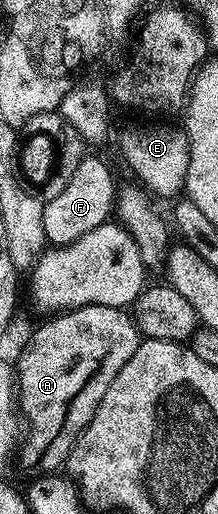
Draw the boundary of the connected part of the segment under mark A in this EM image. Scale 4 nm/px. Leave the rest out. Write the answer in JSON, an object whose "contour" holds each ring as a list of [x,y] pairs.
{"contour":[[[89,304],[47,320],[50,321],[40,325],[23,346],[18,364],[16,360],[16,404],[25,424],[24,436],[26,432],[26,441],[20,444],[22,464],[26,468],[42,467],[43,473],[50,474],[65,465],[75,442],[82,436],[88,422],[92,422],[104,394],[108,394],[108,386],[112,386],[116,374],[120,374],[128,358],[132,358],[137,350],[140,333],[129,311],[112,306]]]}

